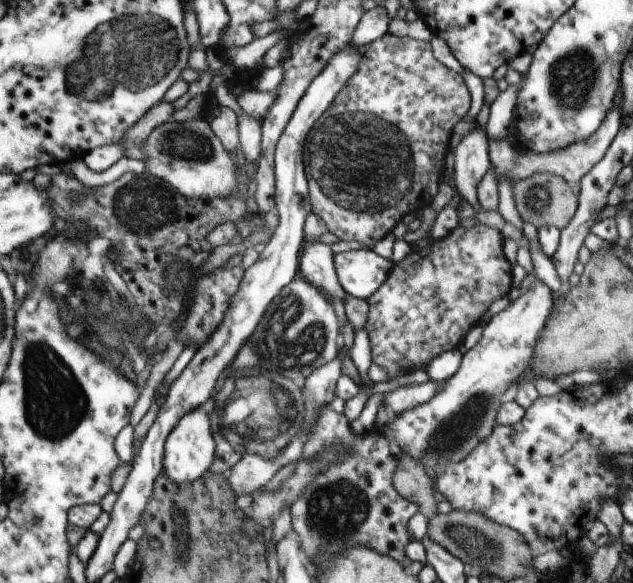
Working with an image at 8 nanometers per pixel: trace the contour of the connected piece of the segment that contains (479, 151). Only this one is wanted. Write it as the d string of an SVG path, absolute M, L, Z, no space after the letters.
M475 122L474 128L461 139L459 144L456 144L452 152L454 162L454 171L452 175L454 190L463 201L473 208L474 212L483 209L476 197L476 188L479 181L483 178L483 175L490 169L488 142L486 141L487 136L485 132L480 132L476 129L476 125Z

